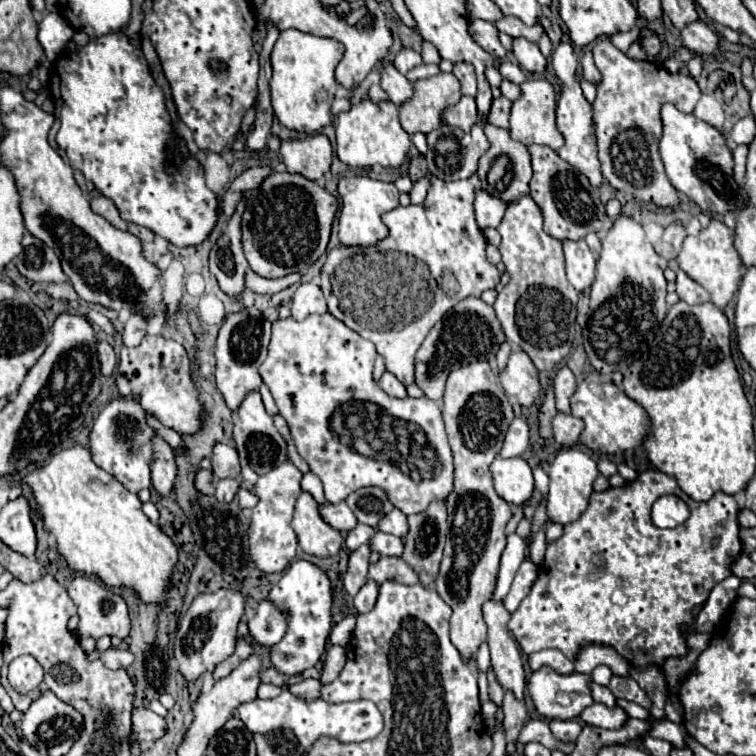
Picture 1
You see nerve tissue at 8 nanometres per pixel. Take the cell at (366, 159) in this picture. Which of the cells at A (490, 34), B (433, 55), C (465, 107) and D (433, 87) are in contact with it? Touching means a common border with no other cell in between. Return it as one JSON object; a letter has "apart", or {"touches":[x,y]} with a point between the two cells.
{"A":"apart","B":"apart","C":"apart","D":{"touches":[400,124]}}

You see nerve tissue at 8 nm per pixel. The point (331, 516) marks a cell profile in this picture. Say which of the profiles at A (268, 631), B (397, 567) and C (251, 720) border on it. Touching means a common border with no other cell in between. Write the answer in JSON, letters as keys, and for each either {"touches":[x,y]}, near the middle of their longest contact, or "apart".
{"A":"apart","B":"apart","C":"apart"}

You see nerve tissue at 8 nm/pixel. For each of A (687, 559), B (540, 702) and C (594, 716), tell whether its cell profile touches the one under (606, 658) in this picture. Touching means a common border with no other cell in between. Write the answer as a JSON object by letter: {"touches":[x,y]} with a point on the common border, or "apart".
{"A":{"touches":[606,646]},"B":{"touches":[582,673]},"C":"apart"}

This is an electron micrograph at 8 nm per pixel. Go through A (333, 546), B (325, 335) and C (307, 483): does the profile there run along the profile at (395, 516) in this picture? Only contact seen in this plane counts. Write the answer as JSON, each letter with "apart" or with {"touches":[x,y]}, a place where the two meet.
{"A":"apart","B":{"touches":[401,511]},"C":"apart"}

